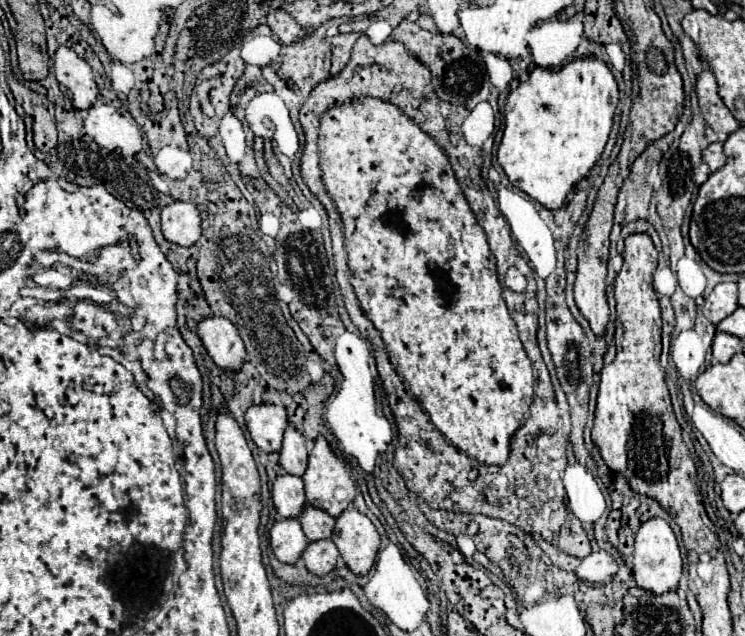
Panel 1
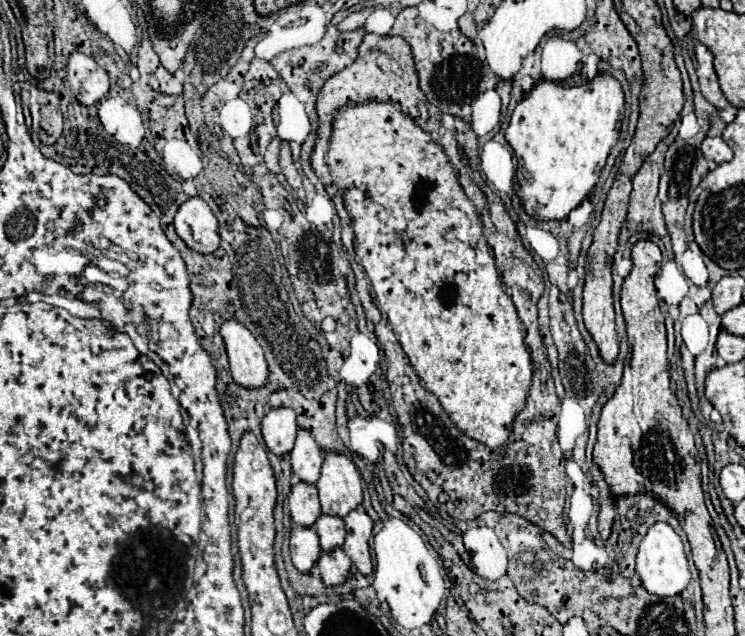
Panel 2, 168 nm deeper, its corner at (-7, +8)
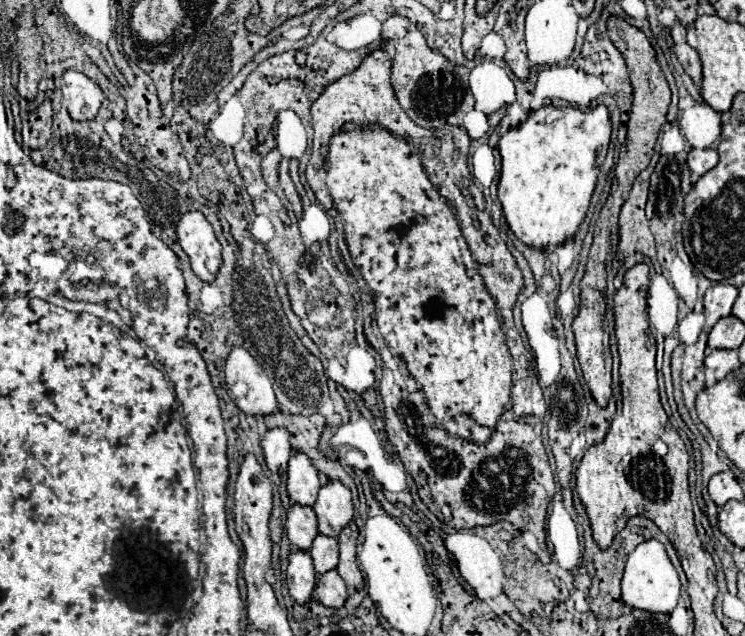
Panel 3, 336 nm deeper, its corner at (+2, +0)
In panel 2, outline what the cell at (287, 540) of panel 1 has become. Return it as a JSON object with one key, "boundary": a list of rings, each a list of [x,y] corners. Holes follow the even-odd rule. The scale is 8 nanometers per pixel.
{"boundary":[[[294,526],[290,530],[290,554],[292,554],[294,566],[300,572],[310,572],[310,568],[320,556],[318,534],[314,532],[314,528]]]}

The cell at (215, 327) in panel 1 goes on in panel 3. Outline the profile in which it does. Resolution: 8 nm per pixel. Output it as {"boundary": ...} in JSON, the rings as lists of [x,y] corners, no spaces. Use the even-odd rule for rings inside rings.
{"boundary":[[[245,348],[231,350],[225,364],[225,382],[231,400],[245,414],[269,416],[279,412],[271,380]]]}

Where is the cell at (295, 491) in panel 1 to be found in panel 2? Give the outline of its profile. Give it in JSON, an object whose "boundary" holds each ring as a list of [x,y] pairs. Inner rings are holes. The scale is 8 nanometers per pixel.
{"boundary":[[[302,480],[292,484],[290,496],[288,496],[288,510],[290,510],[292,520],[298,526],[312,526],[316,518],[322,514],[316,486],[306,484]]]}

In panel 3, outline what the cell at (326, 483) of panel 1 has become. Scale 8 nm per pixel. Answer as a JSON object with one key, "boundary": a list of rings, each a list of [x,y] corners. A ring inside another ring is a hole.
{"boundary":[[[331,480],[325,488],[319,490],[319,498],[313,510],[319,520],[319,532],[337,538],[341,534],[341,528],[353,520],[351,490],[341,482]]]}

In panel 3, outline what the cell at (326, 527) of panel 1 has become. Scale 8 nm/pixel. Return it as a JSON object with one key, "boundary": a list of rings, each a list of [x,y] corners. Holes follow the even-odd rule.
{"boundary":[[[319,534],[309,550],[313,562],[315,562],[315,572],[321,576],[333,568],[337,568],[337,560],[339,560],[339,546],[337,546],[337,538],[329,538]]]}

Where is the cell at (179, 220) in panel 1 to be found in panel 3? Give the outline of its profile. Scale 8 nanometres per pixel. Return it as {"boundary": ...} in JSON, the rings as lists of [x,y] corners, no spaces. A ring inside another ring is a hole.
{"boundary":[[[197,210],[187,212],[177,226],[177,238],[191,258],[193,272],[203,282],[213,282],[221,268],[221,244],[207,218]]]}

